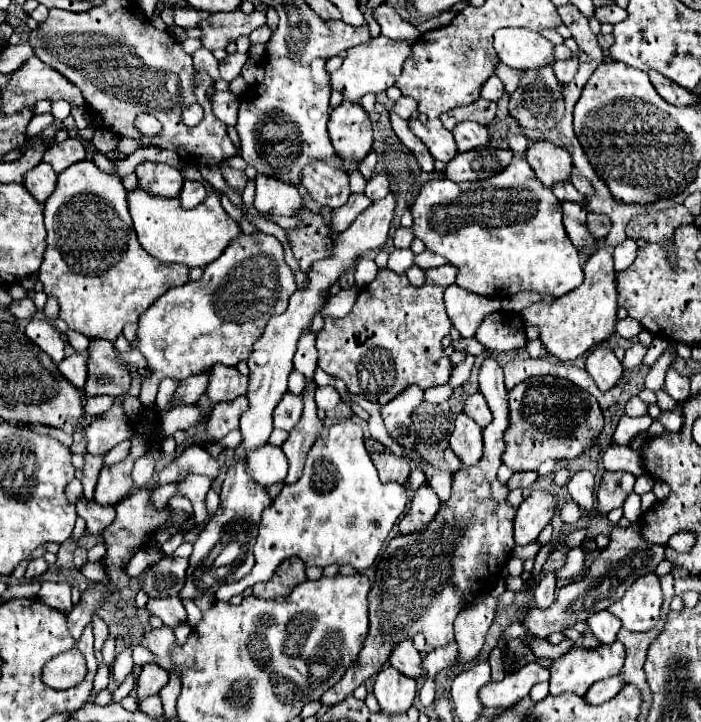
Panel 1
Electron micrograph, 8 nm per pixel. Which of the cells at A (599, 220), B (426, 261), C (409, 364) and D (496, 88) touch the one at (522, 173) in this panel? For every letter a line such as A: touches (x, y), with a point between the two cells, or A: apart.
A: apart
B: touches (437, 253)
C: touches (455, 270)
D: apart

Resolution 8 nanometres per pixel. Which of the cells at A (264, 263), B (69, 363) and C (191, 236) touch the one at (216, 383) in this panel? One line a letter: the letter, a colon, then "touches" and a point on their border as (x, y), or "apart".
A: touches (221, 363)
B: apart
C: apart

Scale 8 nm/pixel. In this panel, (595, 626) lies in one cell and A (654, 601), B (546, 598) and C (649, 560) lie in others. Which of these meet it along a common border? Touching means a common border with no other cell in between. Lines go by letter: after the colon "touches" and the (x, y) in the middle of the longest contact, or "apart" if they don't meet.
A: touches (616, 617)
B: apart
C: touches (596, 611)

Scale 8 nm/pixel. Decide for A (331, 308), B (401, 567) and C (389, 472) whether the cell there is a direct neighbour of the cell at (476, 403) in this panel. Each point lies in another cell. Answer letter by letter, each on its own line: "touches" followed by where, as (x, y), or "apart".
A: apart
B: touches (488, 407)
C: apart

